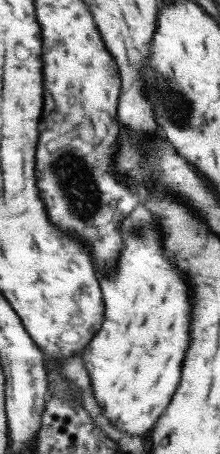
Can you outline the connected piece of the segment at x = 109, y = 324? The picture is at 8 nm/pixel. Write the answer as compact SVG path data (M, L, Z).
M141 203L124 218L120 229L124 237L120 262L114 272L99 273L105 305L104 325L84 351L84 360L92 378L96 400L103 408L109 427L136 436L154 429L180 387L184 359L192 341L194 292L184 276L184 270L178 270L176 260L172 260L172 252L166 252L160 222L148 206Z

